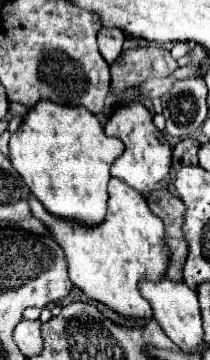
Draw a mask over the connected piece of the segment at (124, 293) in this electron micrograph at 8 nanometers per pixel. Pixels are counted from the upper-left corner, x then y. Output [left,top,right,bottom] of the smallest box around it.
[29,179,171,319]

